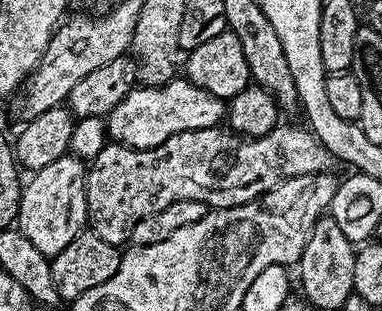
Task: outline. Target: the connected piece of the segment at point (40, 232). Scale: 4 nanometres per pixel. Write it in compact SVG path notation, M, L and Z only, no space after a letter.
M67 154L64 157L59 158L59 160L54 160L51 164L48 164L47 167L35 171L29 178L30 182L25 183L25 186L21 189L21 196L19 202L19 214L16 221L16 228L21 232L22 235L27 236L28 240L35 245L41 253L43 253L46 258L51 259L60 254L78 236L79 234L85 231L87 227L87 163L73 154Z

